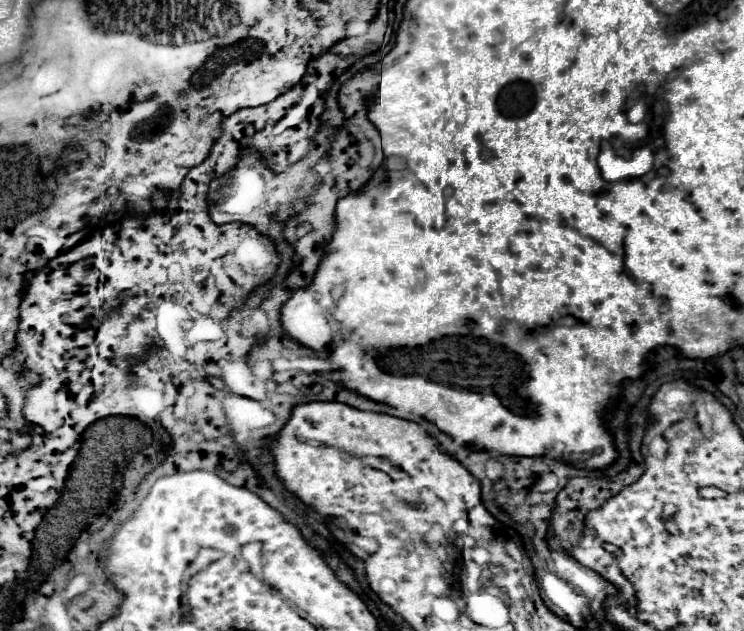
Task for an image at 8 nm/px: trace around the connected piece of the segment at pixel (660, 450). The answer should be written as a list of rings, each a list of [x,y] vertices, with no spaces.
[[[657,436],[656,439],[649,444],[650,453],[657,458],[664,458],[667,454],[667,441],[662,436]]]

